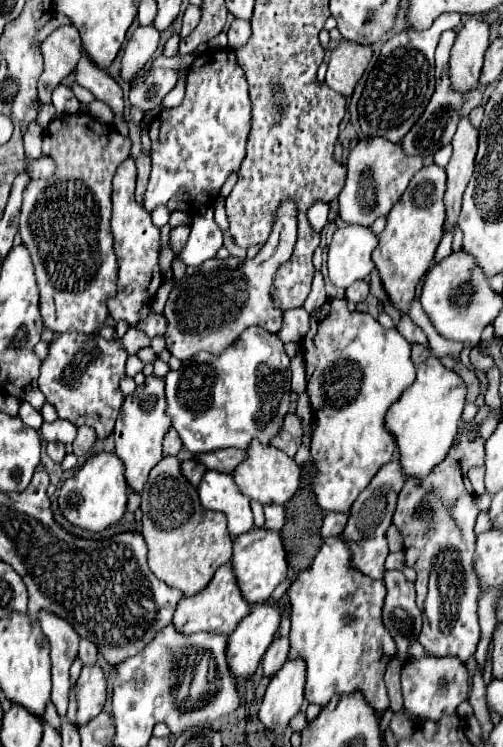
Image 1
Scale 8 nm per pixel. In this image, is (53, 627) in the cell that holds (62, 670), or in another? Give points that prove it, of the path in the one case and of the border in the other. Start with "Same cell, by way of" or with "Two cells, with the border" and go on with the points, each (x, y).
Same cell, by way of (60, 649)

